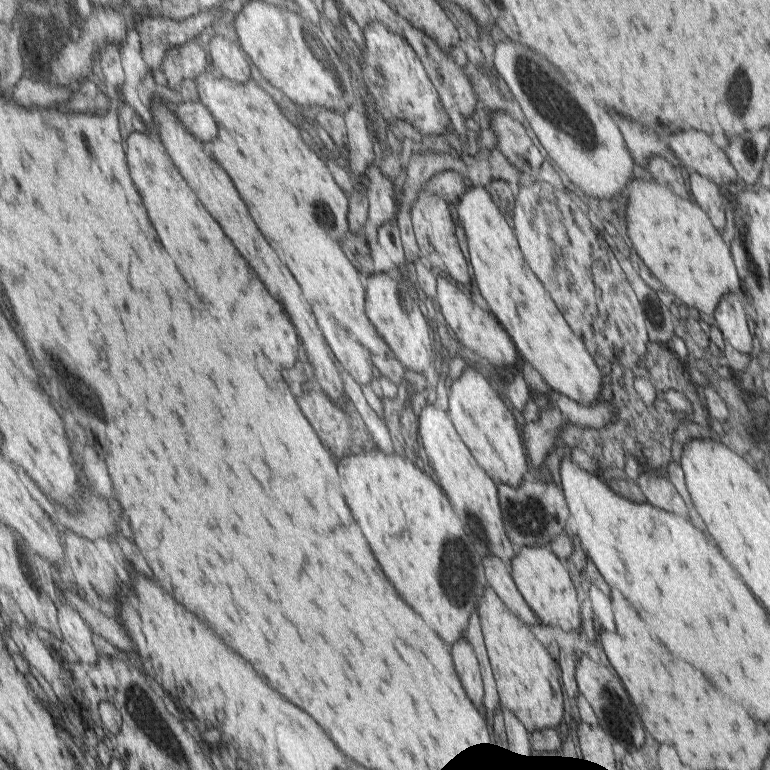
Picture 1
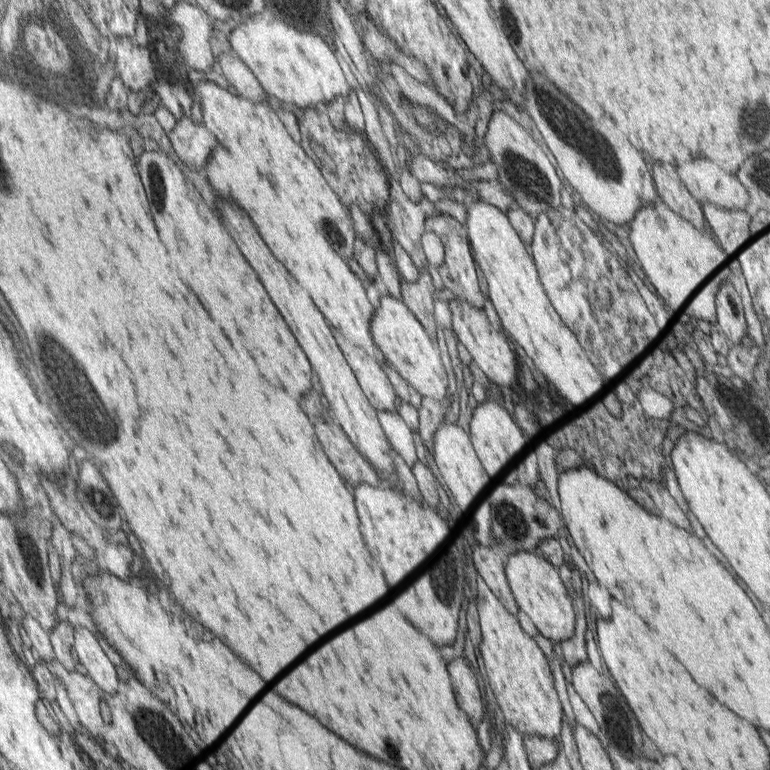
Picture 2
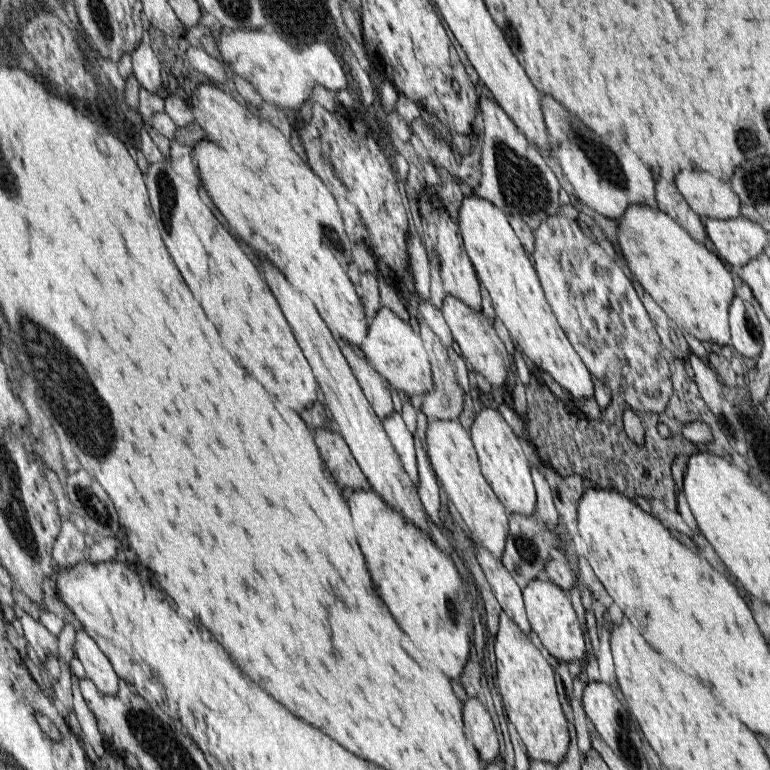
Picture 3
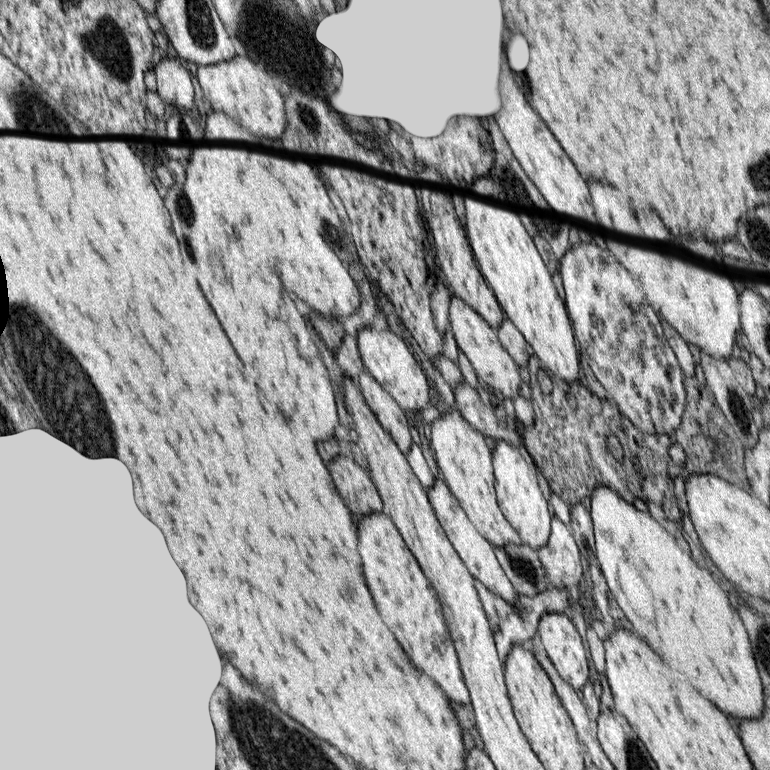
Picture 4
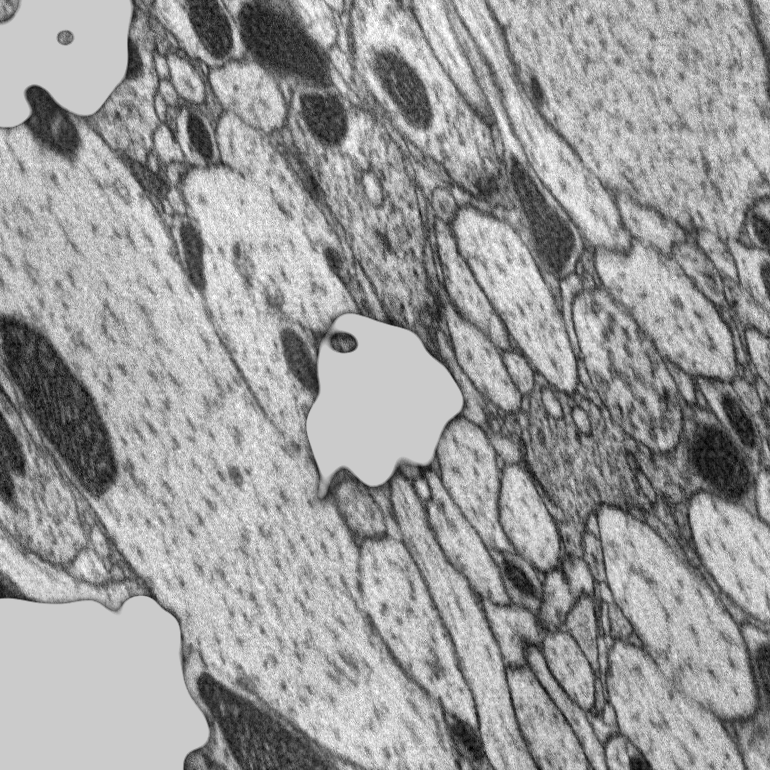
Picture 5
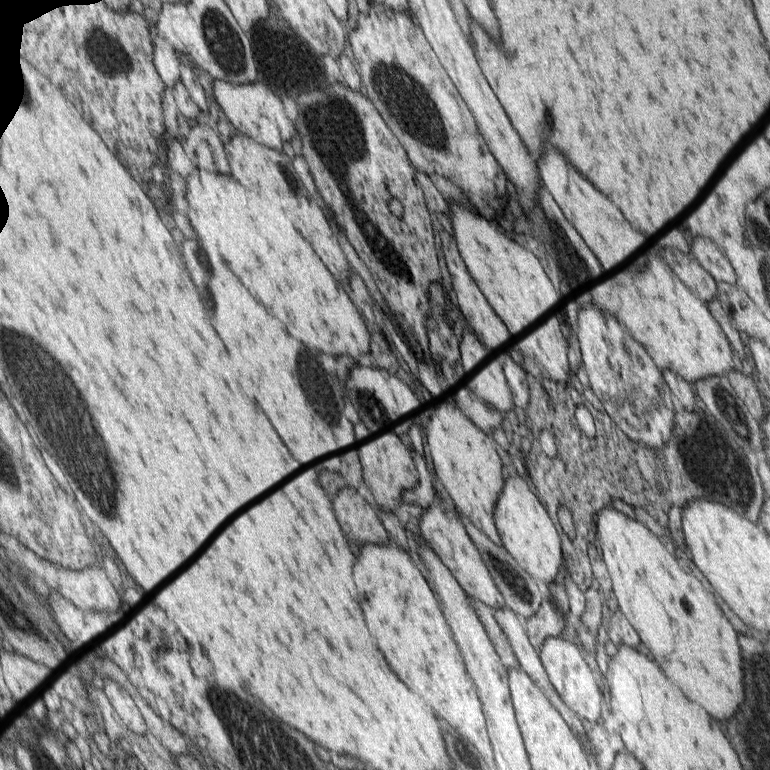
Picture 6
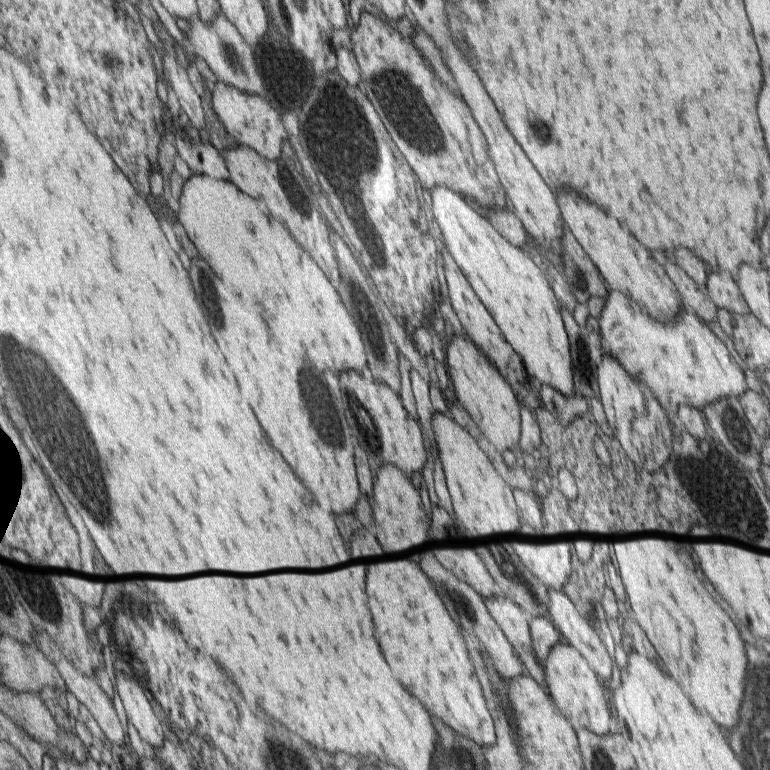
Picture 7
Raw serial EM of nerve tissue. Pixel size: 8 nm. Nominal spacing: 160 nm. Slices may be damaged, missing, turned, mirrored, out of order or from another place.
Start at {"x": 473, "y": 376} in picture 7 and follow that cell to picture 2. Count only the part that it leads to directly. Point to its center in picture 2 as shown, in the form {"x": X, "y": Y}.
{"x": 488, "y": 348}

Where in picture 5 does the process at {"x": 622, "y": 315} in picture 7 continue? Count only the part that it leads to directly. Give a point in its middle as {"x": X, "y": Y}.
{"x": 673, "y": 314}

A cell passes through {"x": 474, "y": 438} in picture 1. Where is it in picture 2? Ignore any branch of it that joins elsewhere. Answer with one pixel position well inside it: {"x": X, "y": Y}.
{"x": 498, "y": 442}

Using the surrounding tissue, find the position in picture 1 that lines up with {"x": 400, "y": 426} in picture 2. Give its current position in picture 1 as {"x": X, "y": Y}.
{"x": 390, "y": 415}

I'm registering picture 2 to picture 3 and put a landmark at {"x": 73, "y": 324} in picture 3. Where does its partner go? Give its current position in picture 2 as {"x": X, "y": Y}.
{"x": 77, "y": 329}

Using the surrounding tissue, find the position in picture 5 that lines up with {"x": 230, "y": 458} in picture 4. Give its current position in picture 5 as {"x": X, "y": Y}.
{"x": 229, "y": 465}

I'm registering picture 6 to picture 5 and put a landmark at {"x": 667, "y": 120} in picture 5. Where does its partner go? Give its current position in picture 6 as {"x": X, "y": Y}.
{"x": 678, "y": 134}

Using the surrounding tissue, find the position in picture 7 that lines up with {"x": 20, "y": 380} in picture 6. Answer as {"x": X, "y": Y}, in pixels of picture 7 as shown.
{"x": 16, "y": 381}

